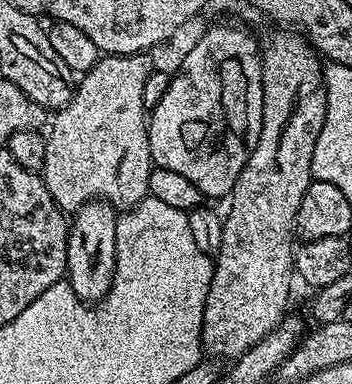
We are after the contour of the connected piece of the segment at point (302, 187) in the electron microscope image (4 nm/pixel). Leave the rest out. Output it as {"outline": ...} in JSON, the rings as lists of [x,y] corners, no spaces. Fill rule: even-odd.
{"outline":[[[284,33],[262,47],[262,93],[264,94],[264,120],[258,145],[250,153],[234,189],[230,193],[232,204],[223,216],[222,245],[216,250],[210,293],[206,293],[204,324],[200,342],[203,350],[220,359],[235,361],[246,353],[266,333],[270,333],[284,318],[288,307],[288,294],[294,280],[294,228],[298,205],[306,197],[306,189],[313,183],[312,162],[314,145],[326,121],[326,89],[321,56],[300,33]]]}

